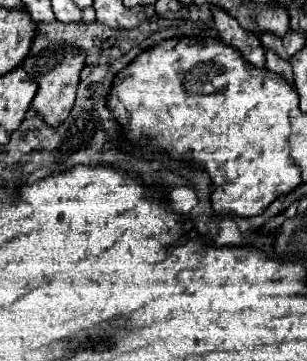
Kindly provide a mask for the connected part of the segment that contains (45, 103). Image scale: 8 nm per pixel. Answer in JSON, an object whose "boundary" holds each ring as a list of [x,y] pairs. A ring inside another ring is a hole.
{"boundary":[[[50,44],[46,50],[28,56],[22,64],[22,68],[26,70],[26,74],[30,78],[34,78],[38,82],[38,94],[32,102],[32,108],[44,116],[46,124],[50,126],[58,126],[62,124],[70,110],[72,104],[76,100],[76,90],[78,90],[78,82],[80,82],[80,70],[84,68],[84,50],[80,50],[78,46],[70,46],[70,44]]]}

